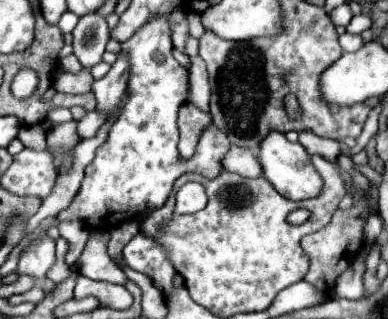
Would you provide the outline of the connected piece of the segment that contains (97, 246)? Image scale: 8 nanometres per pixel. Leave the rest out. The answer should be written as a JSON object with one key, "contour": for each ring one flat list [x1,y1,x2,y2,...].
{"contour":[[92,230,88,244,82,252,82,256,78,258,80,264,80,272,84,276,88,276,90,280,104,280,104,282,112,282,112,284,126,284,128,278,122,272,122,268,118,268,114,264,114,260,108,256,106,252,106,244,108,244,108,232,104,230]]}

